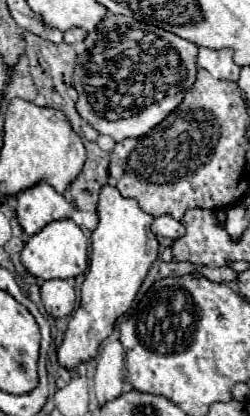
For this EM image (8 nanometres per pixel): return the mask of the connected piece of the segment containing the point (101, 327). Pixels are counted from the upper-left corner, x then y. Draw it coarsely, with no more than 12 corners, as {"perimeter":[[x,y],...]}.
{"perimeter":[[104,185],[90,267],[58,349],[98,353],[158,257],[152,217]]}

